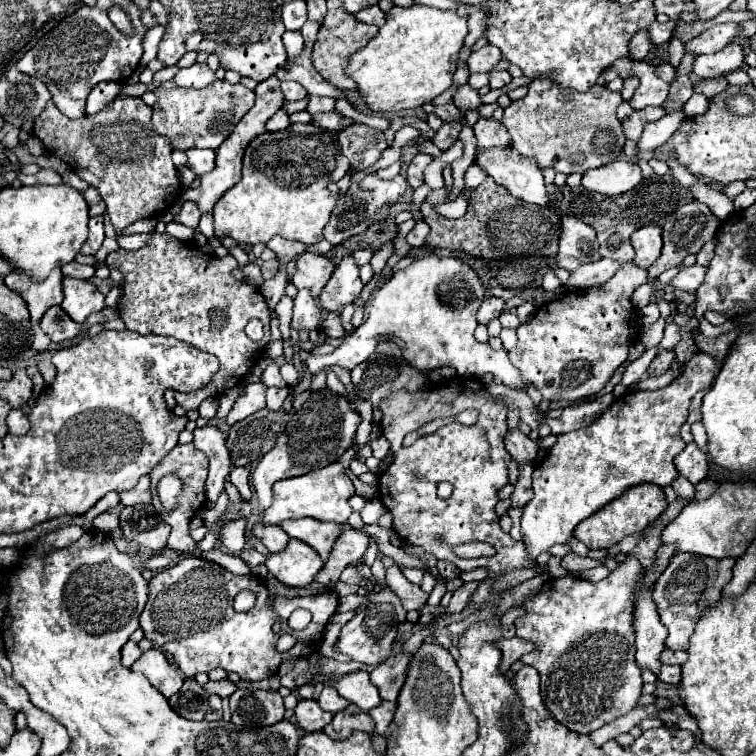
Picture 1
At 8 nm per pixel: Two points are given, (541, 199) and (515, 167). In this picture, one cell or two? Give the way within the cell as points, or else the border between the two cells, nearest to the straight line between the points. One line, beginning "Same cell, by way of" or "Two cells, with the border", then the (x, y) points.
Same cell, by way of (534, 182)

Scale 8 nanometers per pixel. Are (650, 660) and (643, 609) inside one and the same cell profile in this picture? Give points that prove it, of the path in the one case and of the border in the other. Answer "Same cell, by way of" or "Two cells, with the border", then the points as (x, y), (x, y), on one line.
Same cell, by way of (643, 635)

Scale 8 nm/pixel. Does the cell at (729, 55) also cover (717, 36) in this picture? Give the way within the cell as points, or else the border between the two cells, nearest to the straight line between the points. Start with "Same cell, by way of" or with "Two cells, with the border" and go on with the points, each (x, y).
Two cells, with the border (696, 56), (718, 52), (718, 50), (722, 50), (722, 48), (724, 48), (724, 46), (727, 46), (730, 42), (737, 40)

